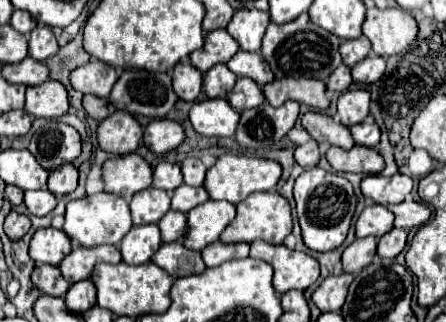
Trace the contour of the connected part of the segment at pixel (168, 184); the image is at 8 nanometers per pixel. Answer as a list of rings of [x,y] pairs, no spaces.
[[[160,162],[160,164],[154,168],[154,184],[152,184],[152,186],[162,188],[162,190],[166,190],[166,192],[170,194],[170,192],[176,190],[180,184],[182,184],[182,172],[180,172],[180,166],[178,166],[178,164]]]

